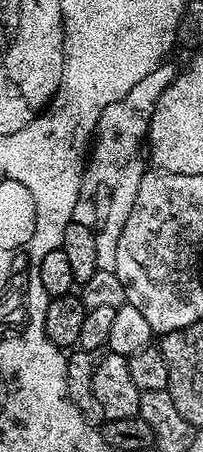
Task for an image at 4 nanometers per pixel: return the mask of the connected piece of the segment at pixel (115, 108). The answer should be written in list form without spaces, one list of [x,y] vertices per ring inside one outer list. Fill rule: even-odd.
[[[172,63],[154,67],[154,71],[134,83],[118,103],[110,103],[98,119],[72,216],[73,221],[82,223],[82,227],[90,227],[94,243],[98,243],[98,269],[116,268],[118,235],[122,235],[122,227],[126,227],[130,207],[134,207],[134,199],[138,199],[138,187],[146,172],[146,157],[142,150],[146,145],[150,119],[162,91],[170,87],[177,72],[177,66],[172,66]]]

